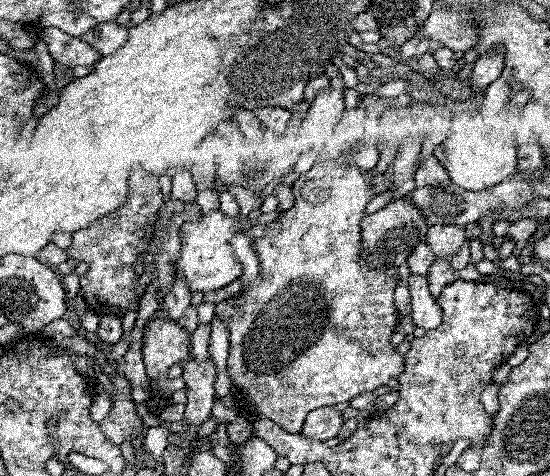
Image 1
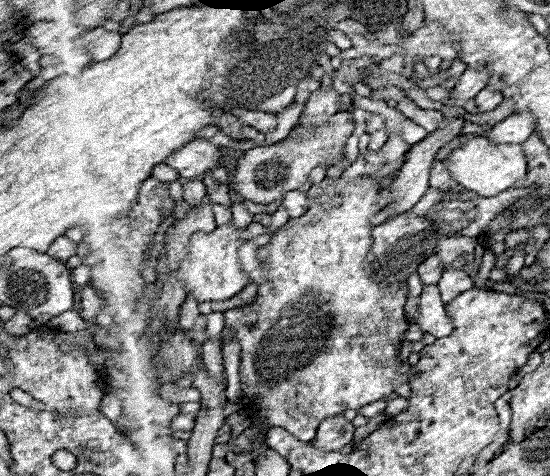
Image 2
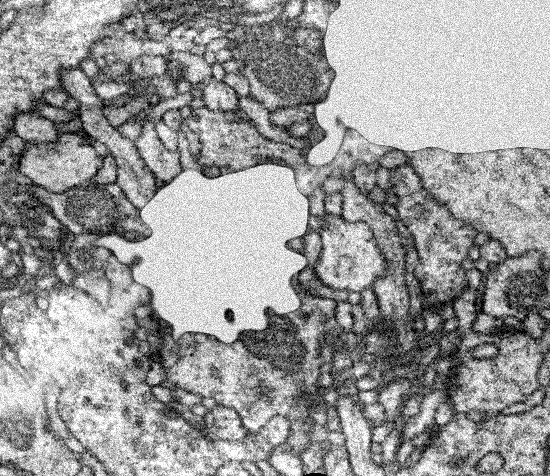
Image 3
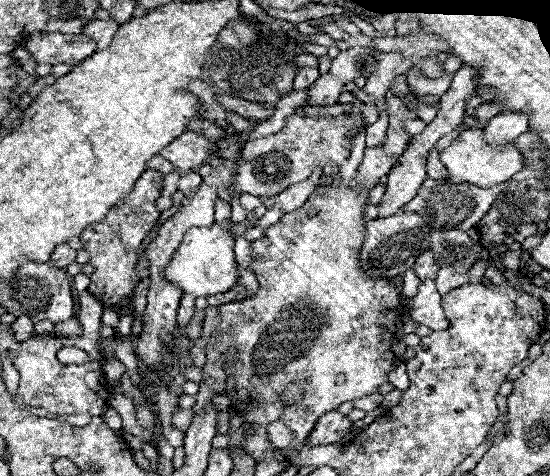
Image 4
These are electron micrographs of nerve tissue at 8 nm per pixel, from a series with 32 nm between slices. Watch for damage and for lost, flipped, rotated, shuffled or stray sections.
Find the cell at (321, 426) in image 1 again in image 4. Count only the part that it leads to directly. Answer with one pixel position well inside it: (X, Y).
(332, 427)

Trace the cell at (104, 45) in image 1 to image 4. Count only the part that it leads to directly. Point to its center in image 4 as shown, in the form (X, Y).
(101, 32)

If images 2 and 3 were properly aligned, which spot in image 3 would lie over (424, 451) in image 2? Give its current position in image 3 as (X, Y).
(133, 440)

